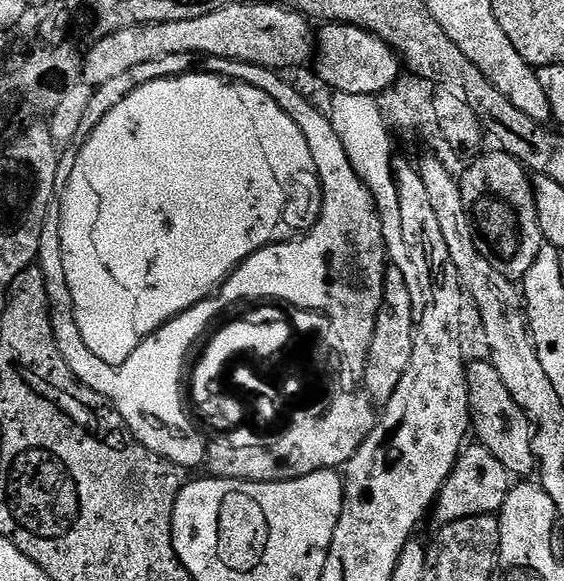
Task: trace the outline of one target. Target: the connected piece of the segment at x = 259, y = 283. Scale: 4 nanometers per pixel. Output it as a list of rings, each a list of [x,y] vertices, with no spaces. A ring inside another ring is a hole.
[[[186,53],[162,57],[158,61],[146,61],[146,65],[134,65],[134,69],[126,69],[126,73],[116,77],[116,83],[106,81],[104,86],[108,91],[105,98],[97,89],[93,90],[92,100],[86,108],[86,115],[90,117],[88,123],[92,123],[91,118],[99,123],[102,117],[106,117],[109,107],[118,105],[127,95],[134,93],[134,89],[150,81],[195,71],[202,75],[217,75],[220,79],[233,83],[245,83],[254,89],[262,89],[262,93],[274,97],[280,108],[290,113],[290,117],[294,117],[298,129],[302,129],[302,137],[306,137],[306,145],[310,145],[310,157],[314,157],[314,165],[320,178],[320,220],[314,224],[311,231],[295,241],[273,243],[255,251],[224,280],[219,288],[223,294],[222,303],[203,299],[201,303],[196,303],[180,315],[174,316],[155,333],[147,335],[142,345],[134,349],[132,357],[121,363],[108,364],[103,357],[84,350],[82,333],[76,324],[71,299],[53,298],[50,303],[52,328],[56,334],[58,349],[64,355],[66,365],[70,365],[70,369],[76,374],[76,378],[119,411],[128,430],[139,443],[181,469],[196,467],[206,459],[205,436],[196,430],[192,422],[195,418],[194,409],[202,409],[201,403],[196,403],[196,382],[199,368],[208,358],[204,351],[212,347],[212,339],[220,339],[228,328],[256,327],[256,323],[260,323],[260,319],[256,319],[256,295],[280,295],[303,304],[307,312],[325,311],[332,318],[332,331],[336,334],[334,351],[338,356],[339,366],[341,363],[348,370],[348,373],[345,371],[345,382],[358,385],[364,379],[370,341],[374,341],[374,321],[384,300],[386,270],[382,221],[372,194],[368,192],[358,173],[354,173],[354,165],[350,165],[350,157],[346,157],[346,149],[338,138],[331,118],[325,112],[323,115],[290,80],[284,79],[288,77],[281,72],[222,57]],[[244,295],[252,295],[252,303],[226,302]],[[212,312],[216,313],[216,335],[197,335]],[[131,367],[132,391],[136,395],[127,395],[123,391],[124,374]],[[179,374],[180,403],[177,402],[176,395],[176,379]]]

